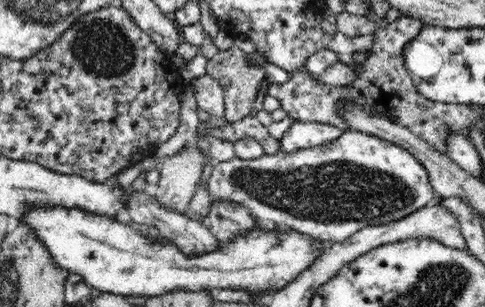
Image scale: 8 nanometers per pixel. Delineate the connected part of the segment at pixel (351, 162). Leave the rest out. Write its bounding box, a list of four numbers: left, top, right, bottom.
[207,130,436,245]

